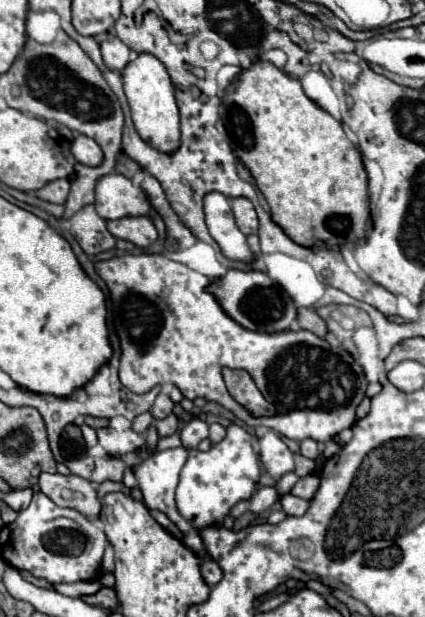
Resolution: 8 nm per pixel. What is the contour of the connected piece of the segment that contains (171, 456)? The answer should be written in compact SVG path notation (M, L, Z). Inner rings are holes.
M182 446L170 448L140 462L138 470L134 472L146 508L164 512L182 532L192 530L192 524L186 518L182 518L176 510L174 490L186 456L188 452Z

